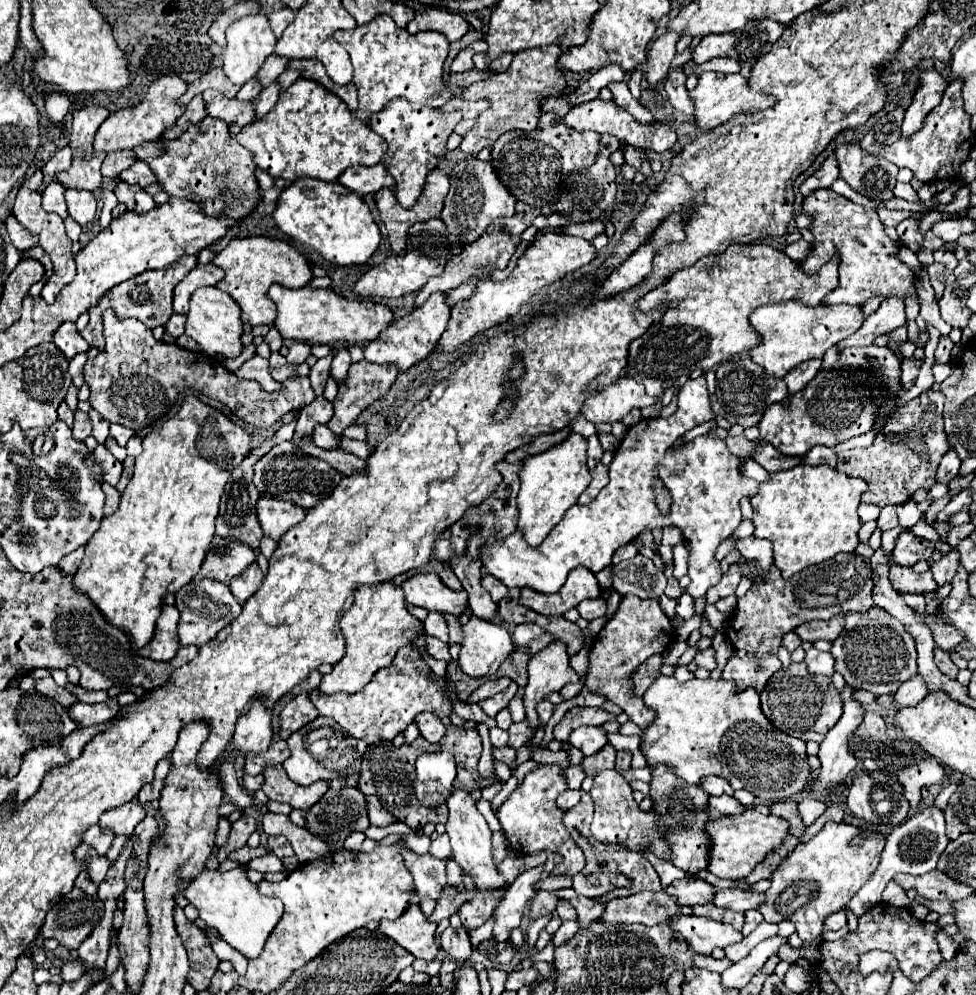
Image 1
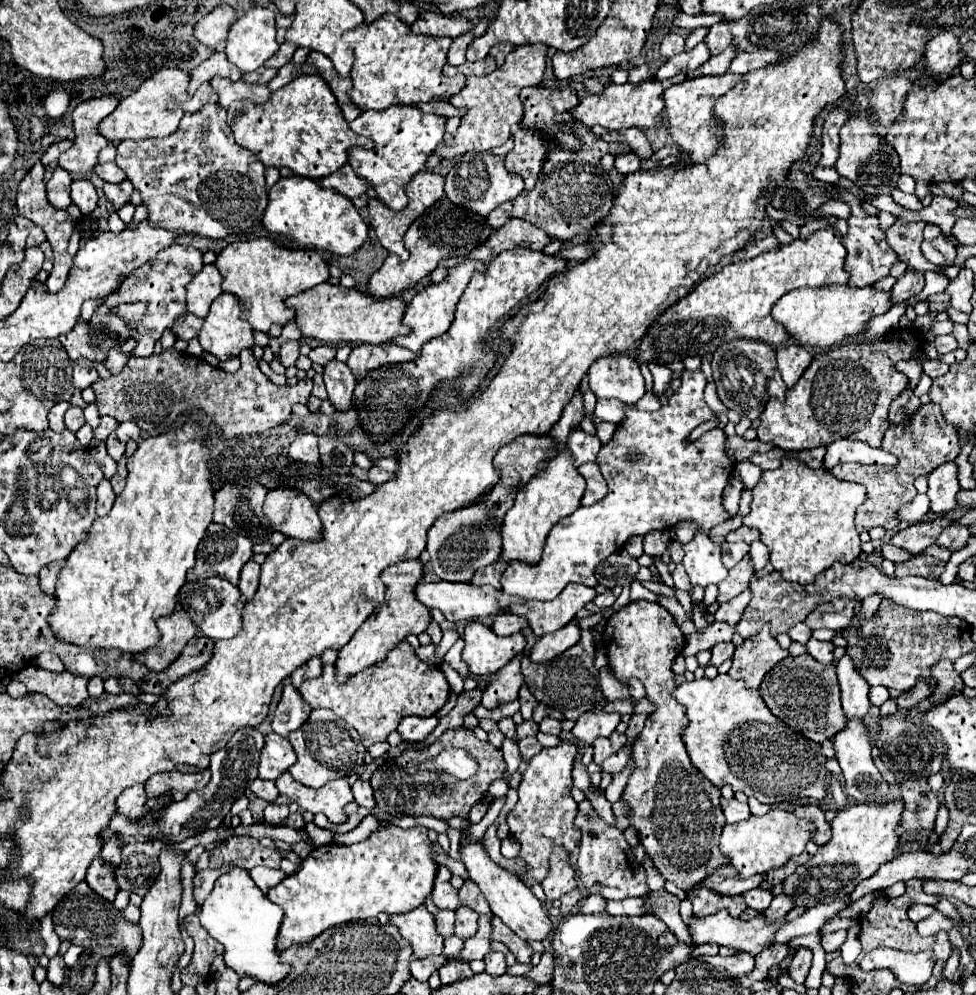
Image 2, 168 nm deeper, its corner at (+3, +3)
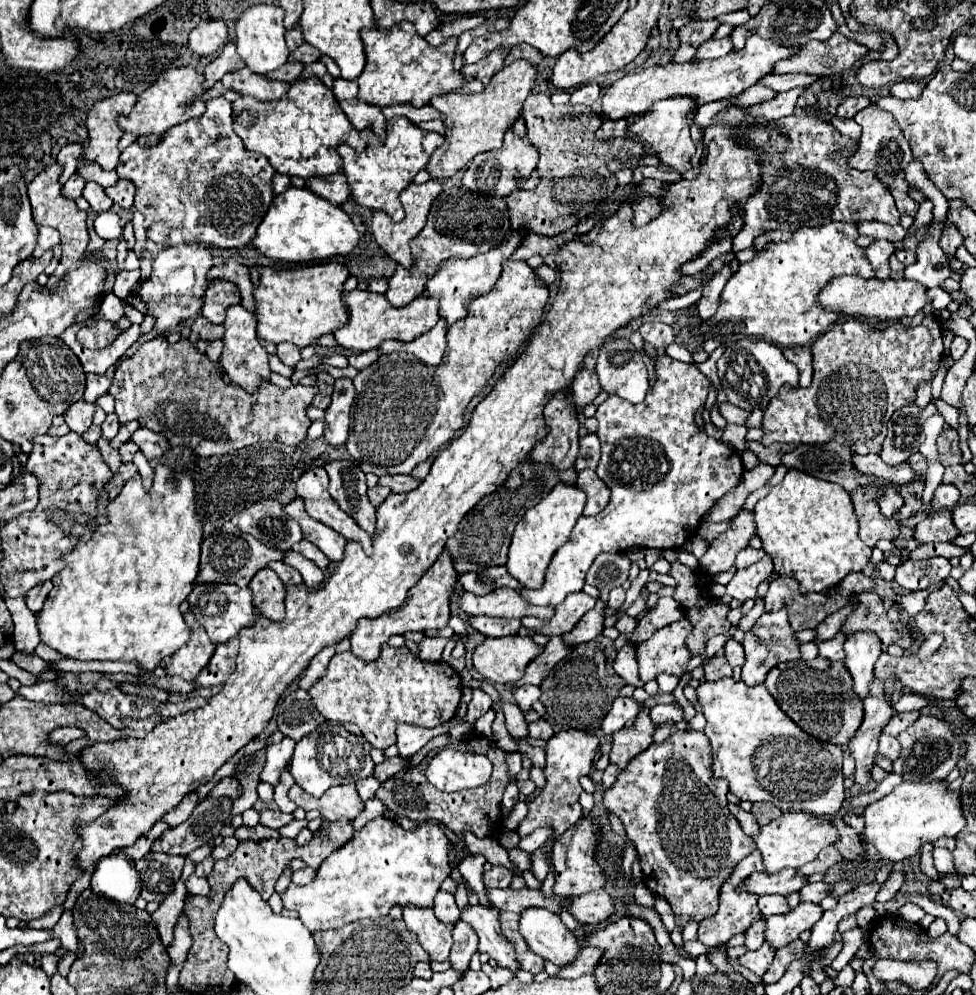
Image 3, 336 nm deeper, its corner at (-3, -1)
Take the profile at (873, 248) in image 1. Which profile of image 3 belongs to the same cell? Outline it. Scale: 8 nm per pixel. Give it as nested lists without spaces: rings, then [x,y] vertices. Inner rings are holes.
[[[878,239],[874,241],[868,249],[866,249],[866,257],[870,259],[870,263],[876,269],[876,277],[878,279],[888,279],[890,277],[890,265],[888,265],[888,257],[894,253],[894,245],[890,241]]]

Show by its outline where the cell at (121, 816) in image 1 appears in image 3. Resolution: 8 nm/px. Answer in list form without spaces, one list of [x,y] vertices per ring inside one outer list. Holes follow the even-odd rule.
[[[190,793],[190,795],[186,795],[186,799],[182,799],[182,803],[178,805],[178,807],[174,807],[170,813],[166,813],[164,817],[162,817],[162,821],[166,821],[170,827],[174,827],[174,825],[178,825],[178,823],[184,823],[188,817],[190,817],[190,813],[194,811],[194,807],[198,805],[198,795],[196,793]]]

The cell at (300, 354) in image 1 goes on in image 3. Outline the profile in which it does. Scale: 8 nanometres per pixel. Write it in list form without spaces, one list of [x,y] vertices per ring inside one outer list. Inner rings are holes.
[[[278,343],[276,345],[276,355],[280,357],[280,361],[284,365],[290,365],[290,367],[296,367],[296,363],[300,361],[300,349],[294,347],[292,343]]]

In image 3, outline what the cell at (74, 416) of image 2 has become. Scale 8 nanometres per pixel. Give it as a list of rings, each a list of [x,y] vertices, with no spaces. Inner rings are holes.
[[[76,401],[72,403],[66,413],[66,425],[70,427],[70,431],[76,431],[78,435],[82,435],[84,431],[88,431],[88,427],[92,425],[94,419],[94,411],[96,411],[96,403],[86,403],[86,401]]]

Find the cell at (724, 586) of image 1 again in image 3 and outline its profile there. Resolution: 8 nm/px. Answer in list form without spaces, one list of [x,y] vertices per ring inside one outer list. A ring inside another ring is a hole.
[[[766,555],[766,557],[762,557],[762,561],[736,571],[732,581],[726,585],[728,595],[732,595],[734,599],[740,599],[740,601],[754,599],[758,585],[762,581],[766,581],[770,577],[770,573],[772,573],[772,559],[770,559],[770,555]]]

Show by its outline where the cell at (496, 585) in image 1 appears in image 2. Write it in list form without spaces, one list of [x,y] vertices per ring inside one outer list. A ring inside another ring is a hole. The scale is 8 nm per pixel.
[[[498,559],[496,563],[478,569],[478,571],[474,573],[474,577],[472,577],[472,583],[476,583],[476,585],[500,587],[500,577],[502,577],[504,571],[506,571],[506,561],[504,561],[504,559]]]

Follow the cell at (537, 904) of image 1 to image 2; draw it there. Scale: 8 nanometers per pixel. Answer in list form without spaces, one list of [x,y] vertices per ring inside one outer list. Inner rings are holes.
[[[556,847],[556,851],[552,853],[552,863],[550,863],[550,873],[548,877],[542,881],[546,899],[552,903],[556,899],[560,899],[564,893],[576,889],[576,877],[574,877],[574,869],[568,863],[568,855],[564,855],[562,849]]]

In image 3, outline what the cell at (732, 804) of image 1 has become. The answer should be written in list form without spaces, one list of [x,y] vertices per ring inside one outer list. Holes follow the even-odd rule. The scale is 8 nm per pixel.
[[[730,803],[728,807],[730,807],[732,815],[734,815],[734,817],[740,821],[740,825],[742,825],[742,831],[744,831],[746,835],[750,835],[750,837],[756,837],[756,835],[758,835],[758,831],[760,831],[760,825],[758,825],[756,817],[754,817],[752,813],[746,813],[746,811],[742,811],[742,809],[740,809],[740,805],[734,805],[734,803]]]

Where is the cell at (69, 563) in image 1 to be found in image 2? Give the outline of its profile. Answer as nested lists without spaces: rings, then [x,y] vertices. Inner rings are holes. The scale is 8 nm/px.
[[[64,561],[50,563],[50,565],[46,565],[46,567],[40,569],[38,575],[40,575],[40,587],[42,587],[42,591],[46,591],[46,593],[52,593],[54,591],[56,579],[58,579],[58,573],[60,573],[62,565],[64,565]]]

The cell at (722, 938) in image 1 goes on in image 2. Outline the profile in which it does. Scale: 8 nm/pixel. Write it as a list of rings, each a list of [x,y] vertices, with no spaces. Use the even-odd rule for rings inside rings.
[[[718,911],[716,915],[704,919],[692,915],[688,933],[696,945],[716,943],[716,945],[726,945],[726,947],[734,947],[758,955],[770,943],[774,931],[782,923],[784,921],[778,921],[774,925],[764,925],[760,915],[750,921],[742,921],[728,915],[728,911]]]

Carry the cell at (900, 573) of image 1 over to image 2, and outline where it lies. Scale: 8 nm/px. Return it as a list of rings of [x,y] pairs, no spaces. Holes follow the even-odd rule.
[[[916,555],[910,557],[908,561],[896,563],[896,577],[906,577],[906,575],[922,575],[928,579],[938,579],[942,573],[944,565],[936,563],[934,557],[926,557],[926,555]]]

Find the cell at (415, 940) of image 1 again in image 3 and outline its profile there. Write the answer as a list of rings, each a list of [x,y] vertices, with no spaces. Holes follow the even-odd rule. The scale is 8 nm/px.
[[[404,907],[404,923],[408,931],[414,931],[420,937],[420,945],[430,955],[430,959],[446,961],[452,949],[452,929],[454,925],[446,925],[436,919],[432,909]]]

